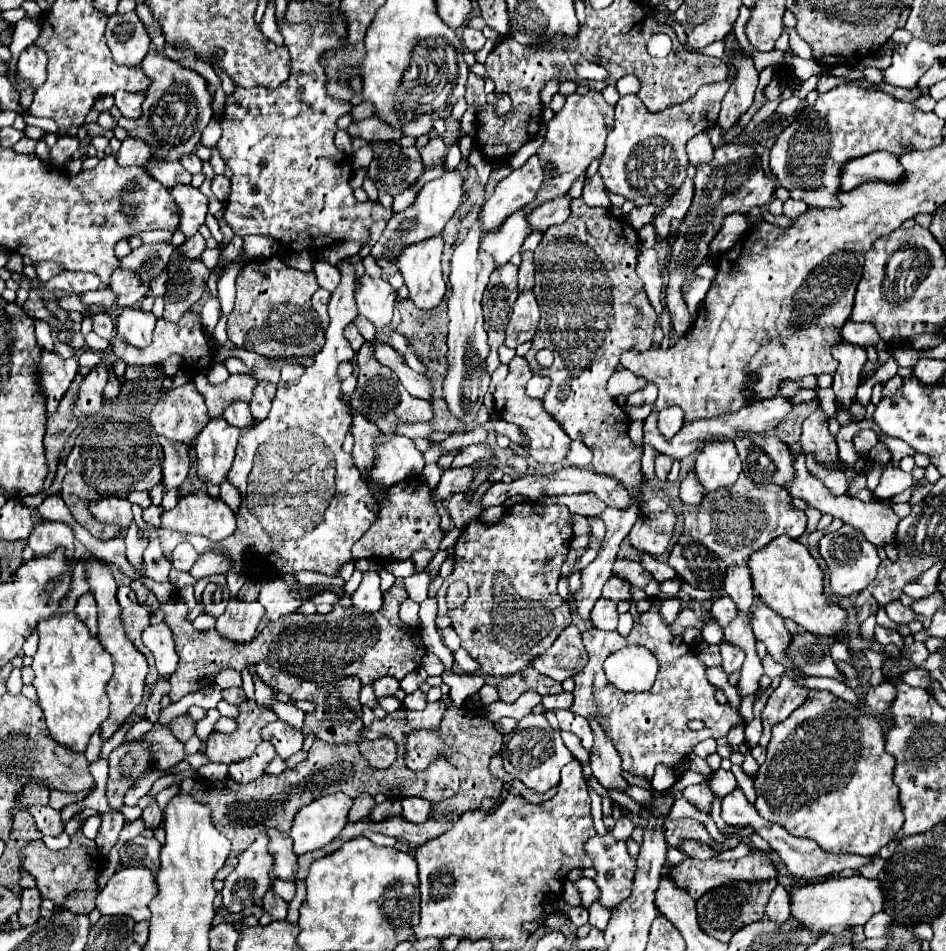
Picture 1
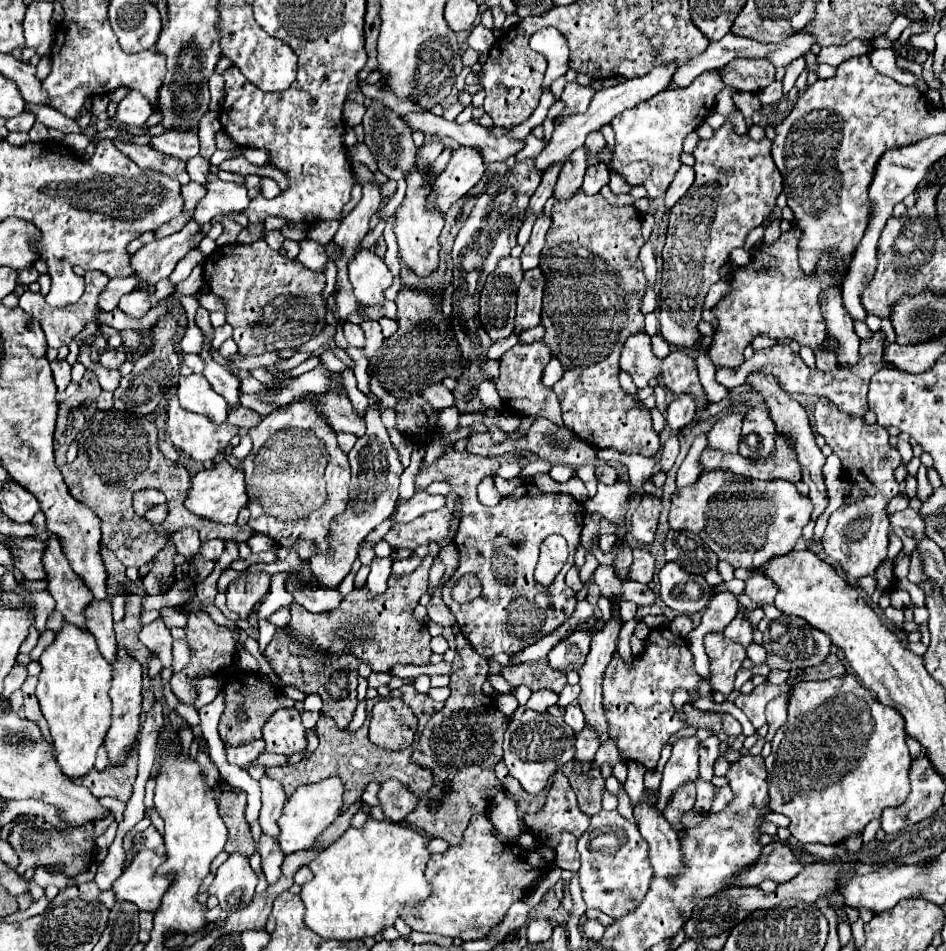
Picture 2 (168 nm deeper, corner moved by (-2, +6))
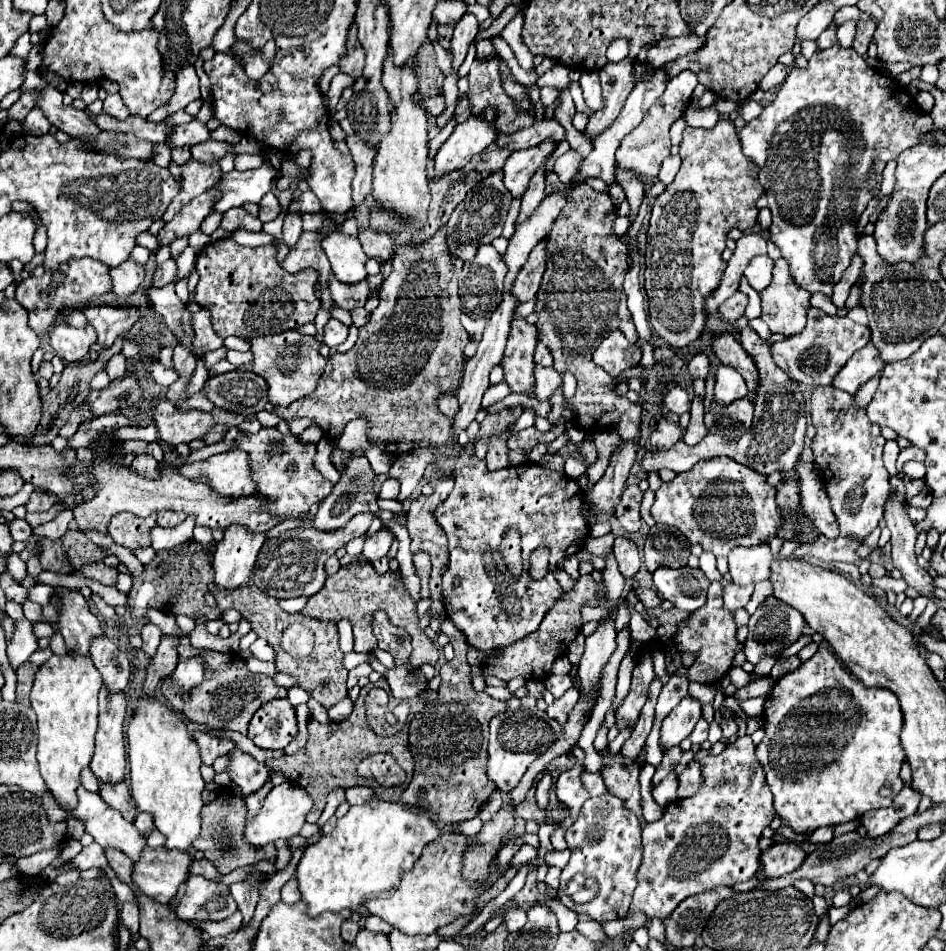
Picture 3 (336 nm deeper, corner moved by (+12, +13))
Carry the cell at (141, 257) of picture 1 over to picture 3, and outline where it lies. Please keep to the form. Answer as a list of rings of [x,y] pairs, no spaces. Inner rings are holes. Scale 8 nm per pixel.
[[[193,157],[189,161],[185,161],[185,165],[181,169],[183,169],[181,171],[183,185],[181,185],[179,195],[167,207],[167,211],[163,215],[165,221],[171,221],[175,217],[175,213],[181,211],[183,205],[187,205],[191,199],[195,199],[201,193],[205,193],[207,189],[211,189],[223,175],[219,163],[201,163]]]

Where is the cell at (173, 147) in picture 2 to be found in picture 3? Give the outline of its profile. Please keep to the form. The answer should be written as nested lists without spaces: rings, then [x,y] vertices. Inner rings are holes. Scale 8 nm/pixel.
[[[193,119],[187,125],[177,125],[173,133],[167,137],[173,147],[185,147],[185,145],[197,145],[209,139],[209,127],[201,123],[199,119]]]

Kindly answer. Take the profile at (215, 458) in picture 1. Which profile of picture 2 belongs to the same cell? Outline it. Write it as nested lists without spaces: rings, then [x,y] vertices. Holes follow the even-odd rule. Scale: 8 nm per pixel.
[[[203,374],[179,376],[179,402],[185,410],[199,412],[215,424],[227,422],[227,402],[219,396]]]

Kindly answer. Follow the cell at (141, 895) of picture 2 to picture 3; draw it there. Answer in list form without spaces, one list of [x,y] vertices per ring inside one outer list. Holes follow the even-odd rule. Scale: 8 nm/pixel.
[[[145,847],[133,869],[133,883],[151,899],[171,903],[179,885],[189,877],[193,859],[177,849]]]

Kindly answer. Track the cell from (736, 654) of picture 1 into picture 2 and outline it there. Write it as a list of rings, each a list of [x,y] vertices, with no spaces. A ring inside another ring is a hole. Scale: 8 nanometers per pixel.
[[[737,614],[737,616],[731,620],[731,624],[725,628],[723,634],[725,634],[729,640],[735,640],[735,642],[743,644],[745,648],[747,648],[749,644],[753,644],[753,628],[751,628],[751,624],[749,624],[741,614]]]

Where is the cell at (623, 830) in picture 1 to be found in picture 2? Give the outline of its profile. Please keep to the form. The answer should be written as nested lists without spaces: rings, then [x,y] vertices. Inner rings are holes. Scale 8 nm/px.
[[[633,760],[627,762],[627,768],[629,768],[629,776],[627,776],[627,782],[623,786],[625,786],[625,792],[631,798],[631,806],[633,806],[633,804],[639,804],[639,800],[645,794],[643,774],[645,774],[647,768],[643,764],[639,764],[639,762],[633,762]]]

